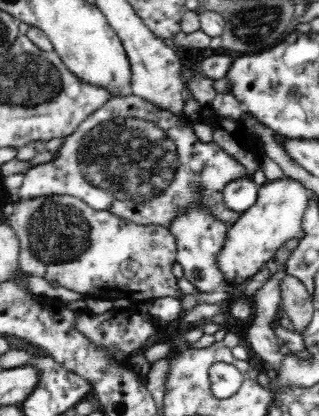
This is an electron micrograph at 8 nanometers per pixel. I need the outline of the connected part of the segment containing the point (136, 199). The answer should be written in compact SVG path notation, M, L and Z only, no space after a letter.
M131 95L122 98L110 97L97 107L84 121L79 123L74 133L61 141L61 147L49 163L31 166L24 173L20 198L33 198L54 194L77 197L93 209L110 209L113 213L139 223L156 221L167 225L175 207L185 205L192 199L190 184L197 180L205 186L208 205L221 219L230 224L237 219L237 212L223 205L222 192L227 183L236 178L248 178L243 164L235 156L226 153L215 143L202 143L191 129L182 129L167 113L151 108L151 104Z

